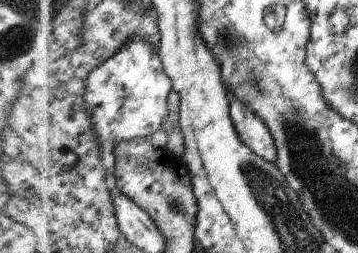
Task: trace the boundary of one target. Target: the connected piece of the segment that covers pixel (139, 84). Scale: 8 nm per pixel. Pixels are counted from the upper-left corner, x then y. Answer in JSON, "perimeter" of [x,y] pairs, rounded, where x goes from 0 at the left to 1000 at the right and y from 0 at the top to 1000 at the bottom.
{"perimeter":[[[388,142],[304,245],[268,269],[240,316],[240,332],[235,383],[282,585],[293,585],[299,561],[313,561],[321,597],[344,561],[422,542],[458,506],[478,451],[475,375],[486,352],[483,312],[464,289],[447,213]]]}

